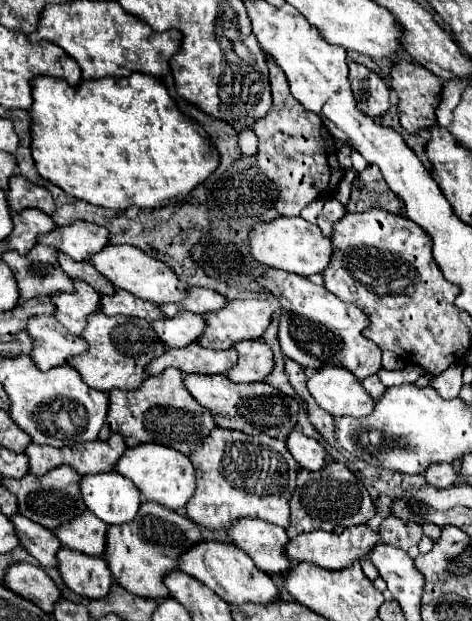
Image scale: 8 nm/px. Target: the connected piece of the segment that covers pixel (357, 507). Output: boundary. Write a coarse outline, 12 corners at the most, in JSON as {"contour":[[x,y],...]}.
{"contour":[[339,462],[299,470],[287,536],[365,524],[375,504]]}

